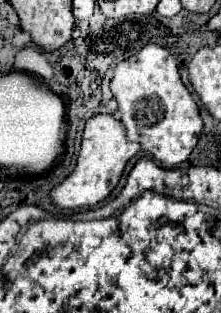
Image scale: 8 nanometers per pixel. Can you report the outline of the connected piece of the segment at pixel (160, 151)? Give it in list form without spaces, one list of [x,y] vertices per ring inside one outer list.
[[[146,44],[140,52],[116,64],[110,90],[118,102],[120,122],[126,128],[128,140],[138,142],[142,150],[166,168],[190,156],[202,132],[202,118],[192,94],[180,80],[176,58],[166,48]]]

